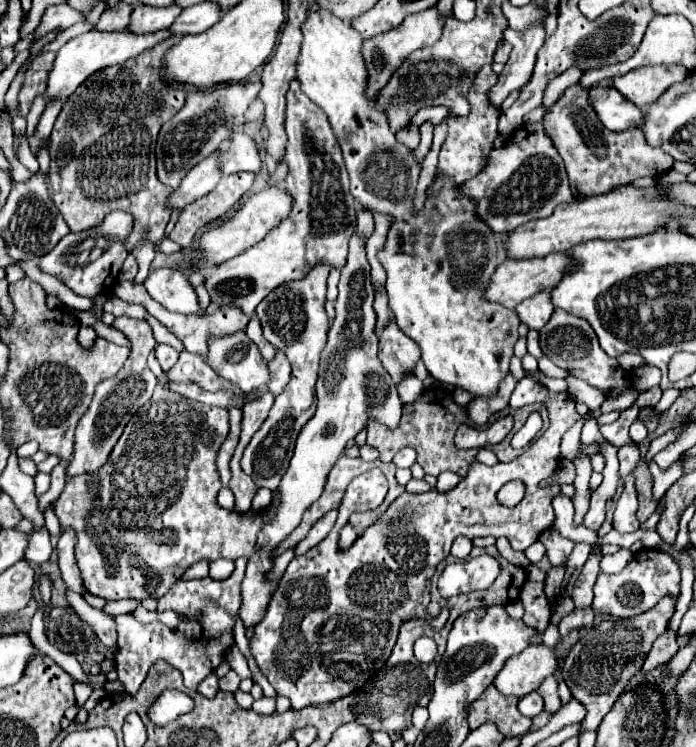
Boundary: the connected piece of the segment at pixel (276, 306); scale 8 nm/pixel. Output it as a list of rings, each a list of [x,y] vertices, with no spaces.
[[[316,264],[302,280],[280,284],[256,308],[256,314],[264,328],[264,338],[270,344],[274,344],[274,348],[284,350],[284,354],[292,364],[292,378],[288,386],[284,388],[282,394],[276,396],[268,418],[264,420],[260,430],[252,436],[242,456],[242,470],[256,482],[256,486],[276,490],[292,458],[298,432],[312,418],[316,410],[314,384],[318,376],[320,350],[324,348],[324,338],[328,332],[328,316],[324,310],[328,272],[330,272],[328,264]]]

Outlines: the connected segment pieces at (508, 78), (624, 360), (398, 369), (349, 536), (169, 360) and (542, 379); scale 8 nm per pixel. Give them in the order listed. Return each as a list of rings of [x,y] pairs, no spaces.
[[[544,20],[528,26],[522,32],[512,28],[504,30],[504,40],[514,44],[514,50],[510,54],[510,60],[506,62],[504,72],[498,78],[498,84],[492,88],[492,104],[496,108],[500,108],[500,104],[512,90],[518,90],[520,86],[528,84],[536,64],[536,52],[544,44],[544,38]]]
[[[620,354],[616,360],[624,370],[636,370],[644,364],[644,358],[640,354]]]
[[[390,322],[380,336],[378,358],[384,370],[392,376],[394,384],[398,384],[408,374],[414,374],[416,362],[420,360],[420,348],[412,342],[412,338],[402,334],[396,322]]]
[[[347,523],[340,531],[340,536],[338,540],[338,548],[340,550],[347,550],[356,540],[357,534],[350,523]]]
[[[158,344],[154,354],[156,354],[156,360],[160,362],[164,372],[168,372],[176,364],[176,360],[178,360],[178,352],[172,346],[168,346],[168,344]]]
[[[540,370],[536,372],[536,374],[526,374],[526,376],[532,376],[536,382],[540,382],[542,386],[546,386],[548,390],[552,390],[552,392],[566,392],[568,390],[568,384],[566,384],[566,380],[558,380],[558,378],[546,378]]]

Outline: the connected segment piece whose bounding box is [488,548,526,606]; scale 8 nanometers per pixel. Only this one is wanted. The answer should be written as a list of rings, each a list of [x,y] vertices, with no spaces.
[[[492,548],[492,556],[500,562],[500,574],[494,580],[494,584],[488,588],[488,606],[514,602],[520,596],[520,588],[526,580],[526,574],[522,568],[504,562],[504,558],[494,548]]]

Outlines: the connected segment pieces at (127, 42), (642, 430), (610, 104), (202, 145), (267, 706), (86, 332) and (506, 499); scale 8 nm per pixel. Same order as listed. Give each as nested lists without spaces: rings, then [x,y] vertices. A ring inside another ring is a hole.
[[[90,30],[86,34],[80,34],[76,38],[72,38],[70,42],[66,42],[54,60],[54,68],[48,74],[48,84],[46,84],[46,92],[44,92],[44,100],[60,100],[66,102],[66,98],[94,72],[106,68],[106,66],[114,66],[114,64],[124,64],[128,58],[134,58],[136,54],[142,54],[144,50],[152,48],[156,42],[162,42],[170,38],[168,30],[160,30],[156,34],[128,34],[128,30],[116,32],[116,34],[100,34],[98,30]]]
[[[636,420],[636,422],[630,426],[630,438],[632,438],[636,444],[640,444],[646,436],[648,436],[646,426],[644,426],[640,420]]]
[[[592,86],[588,90],[588,102],[592,104],[600,122],[614,132],[634,128],[640,124],[640,118],[644,118],[644,112],[632,106],[632,102],[626,102],[612,86]]]
[[[240,82],[212,90],[212,94],[200,94],[200,90],[186,96],[184,108],[166,124],[162,124],[156,142],[156,174],[166,186],[180,186],[180,178],[196,166],[196,162],[214,154],[228,138],[230,126],[244,124],[244,112],[260,92],[262,82]]]
[[[260,698],[254,702],[252,710],[258,714],[272,714],[272,712],[276,712],[276,700],[274,698]]]
[[[80,326],[80,332],[78,332],[78,342],[80,342],[80,346],[84,348],[92,348],[94,346],[94,340],[96,340],[96,332],[94,332],[94,328],[88,328],[88,326]]]
[[[518,480],[508,482],[504,488],[500,488],[498,502],[504,506],[516,506],[524,498],[524,484]]]

